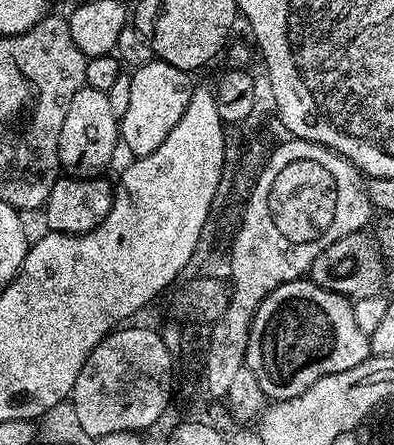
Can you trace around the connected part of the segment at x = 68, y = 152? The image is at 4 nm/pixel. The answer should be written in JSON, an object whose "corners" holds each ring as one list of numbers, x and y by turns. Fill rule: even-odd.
{"corners":[[87,85,74,93,66,109,66,121,62,121,62,133,58,133,58,157,60,166,72,177,100,177,112,163,112,154,120,143,120,121,110,109,107,91,99,91]]}

